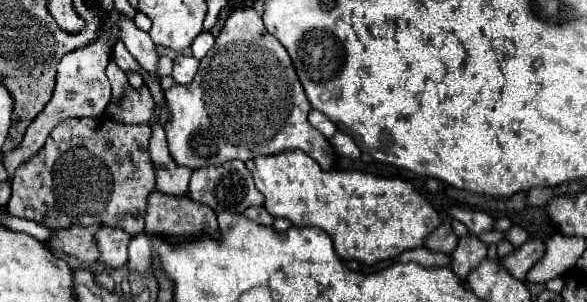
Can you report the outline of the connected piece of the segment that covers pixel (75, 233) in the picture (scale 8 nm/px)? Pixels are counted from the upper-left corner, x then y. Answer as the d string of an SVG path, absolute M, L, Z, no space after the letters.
M74 226L68 230L52 230L52 236L46 244L54 252L74 256L80 262L94 262L98 260L98 250L94 246L94 234L98 228L100 226Z

